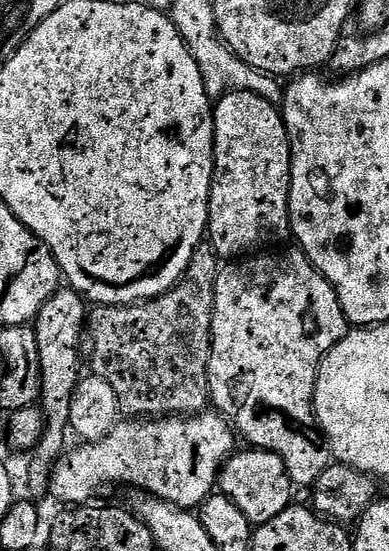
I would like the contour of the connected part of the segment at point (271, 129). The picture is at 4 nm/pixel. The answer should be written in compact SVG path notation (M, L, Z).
M231 90L220 95L211 110L216 170L213 187L209 190L207 234L210 239L213 237L213 246L221 254L244 255L253 250L252 246L275 237L287 226L293 150L289 147L289 134L280 109L269 101L266 95L252 94L250 90Z

